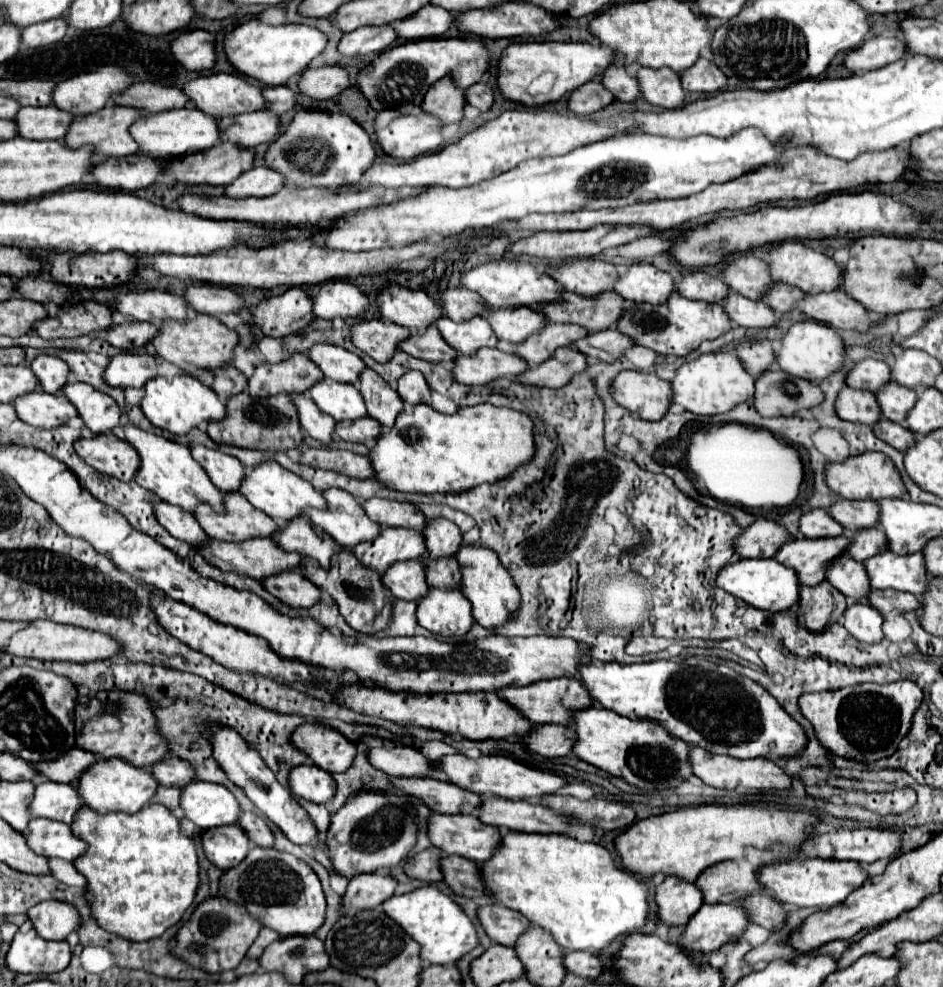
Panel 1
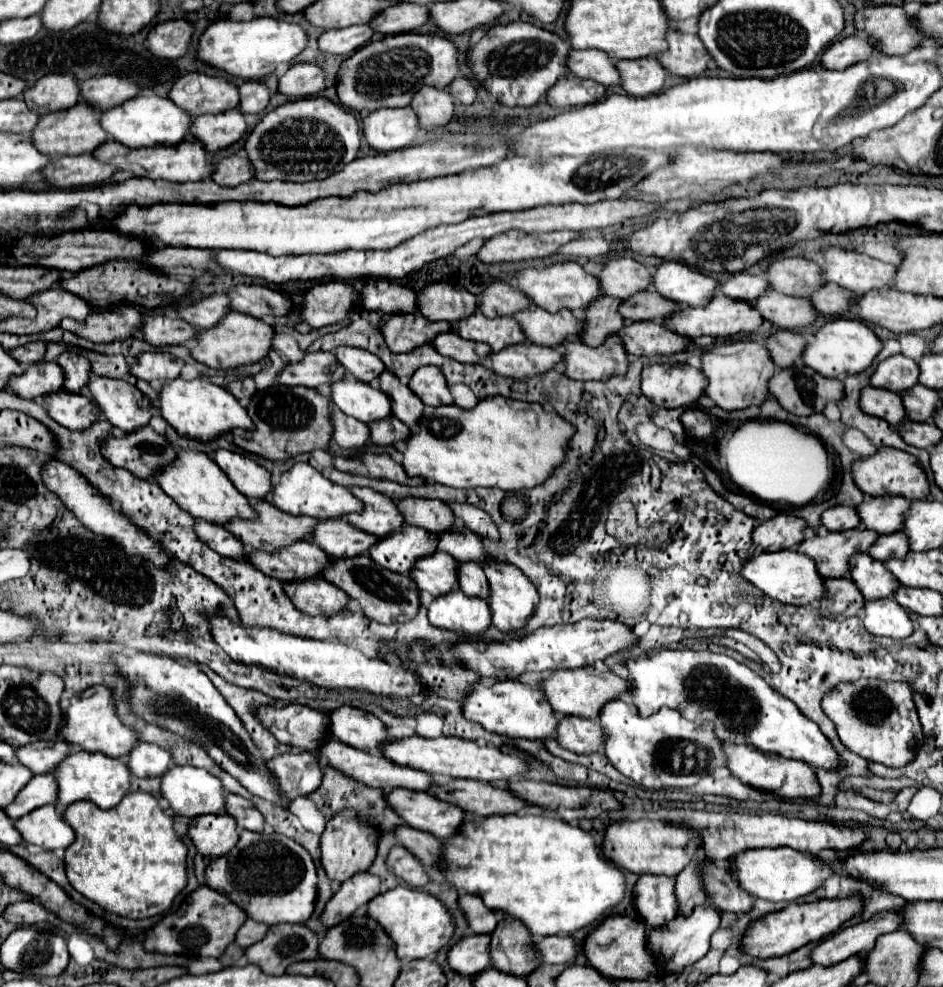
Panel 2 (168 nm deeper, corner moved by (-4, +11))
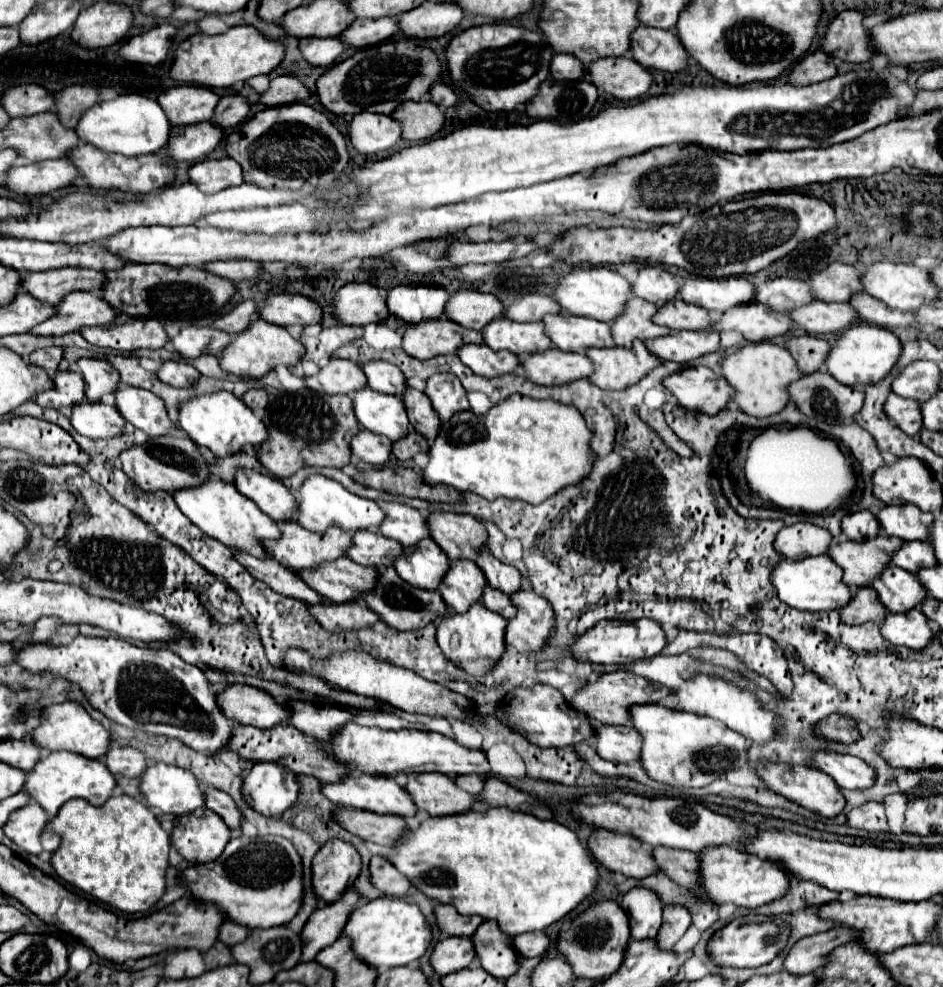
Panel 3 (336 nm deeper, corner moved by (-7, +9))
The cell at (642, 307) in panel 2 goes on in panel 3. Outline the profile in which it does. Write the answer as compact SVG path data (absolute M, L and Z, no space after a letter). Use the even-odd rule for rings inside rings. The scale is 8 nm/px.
M674 298L658 306L656 314L652 316L652 322L656 322L658 326L666 326L670 330L700 330L712 324L704 308L686 304L680 298Z

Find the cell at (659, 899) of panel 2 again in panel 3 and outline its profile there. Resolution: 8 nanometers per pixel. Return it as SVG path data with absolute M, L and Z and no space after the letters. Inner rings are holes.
M634 886L622 898L622 908L628 912L630 934L634 940L654 938L662 926L662 900L660 896L644 886Z

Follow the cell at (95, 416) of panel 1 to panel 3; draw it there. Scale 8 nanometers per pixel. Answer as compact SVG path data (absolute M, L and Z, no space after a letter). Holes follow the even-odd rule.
M118 384L114 390L114 398L122 418L134 428L142 430L148 438L164 436L174 428L166 414L164 402L156 394L144 388Z

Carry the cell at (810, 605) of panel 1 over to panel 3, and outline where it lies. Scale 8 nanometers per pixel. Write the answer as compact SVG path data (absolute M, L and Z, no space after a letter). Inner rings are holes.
M860 586L856 588L848 606L840 610L840 620L844 624L864 624L864 622L878 624L880 618L884 618L884 614L886 610L884 606L880 606L880 602L876 602L876 594L872 594L872 588Z

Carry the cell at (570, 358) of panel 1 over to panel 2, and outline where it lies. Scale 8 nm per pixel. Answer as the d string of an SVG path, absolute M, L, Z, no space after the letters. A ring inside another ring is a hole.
M617 334L609 336L605 344L597 348L589 348L579 340L567 340L563 354L565 374L573 380L607 380L625 374L629 368L629 354Z

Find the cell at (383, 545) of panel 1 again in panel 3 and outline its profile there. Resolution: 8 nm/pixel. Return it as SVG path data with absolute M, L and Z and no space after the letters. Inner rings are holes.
M424 538L406 548L402 558L394 562L394 568L404 582L424 590L436 590L440 578L448 570L448 556L438 550L438 544L432 538Z

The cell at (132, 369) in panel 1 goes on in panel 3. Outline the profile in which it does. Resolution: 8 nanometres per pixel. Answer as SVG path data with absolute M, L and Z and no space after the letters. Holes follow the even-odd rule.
M166 360L166 362L162 362L156 376L170 386L188 388L200 378L200 372L186 360Z

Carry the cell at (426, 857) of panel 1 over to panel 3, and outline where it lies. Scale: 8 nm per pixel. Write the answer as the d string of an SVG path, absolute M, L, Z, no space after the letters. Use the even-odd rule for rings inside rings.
M372 856L370 874L372 884L386 896L404 896L412 888L412 882L404 874L400 874L388 858Z

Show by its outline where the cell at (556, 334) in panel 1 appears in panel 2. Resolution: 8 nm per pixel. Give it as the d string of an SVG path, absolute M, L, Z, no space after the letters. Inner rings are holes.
M603 296L601 300L595 300L589 308L585 308L589 326L581 336L583 344L589 346L603 344L605 338L609 338L611 334L615 334L625 326L625 318L617 312L617 304L621 304L621 298Z

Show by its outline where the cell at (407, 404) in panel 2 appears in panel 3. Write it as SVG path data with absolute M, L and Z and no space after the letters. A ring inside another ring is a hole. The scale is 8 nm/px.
M406 386L406 390L404 390L404 406L406 406L408 420L410 420L412 428L416 432L424 434L424 438L428 442L432 442L432 438L436 438L436 430L440 428L440 418L432 410L432 404L428 402L426 394Z

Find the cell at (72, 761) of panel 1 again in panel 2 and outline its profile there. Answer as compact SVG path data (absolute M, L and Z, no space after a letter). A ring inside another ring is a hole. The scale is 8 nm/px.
M63 738L37 740L33 744L17 746L17 760L33 774L47 774L69 754L69 744Z

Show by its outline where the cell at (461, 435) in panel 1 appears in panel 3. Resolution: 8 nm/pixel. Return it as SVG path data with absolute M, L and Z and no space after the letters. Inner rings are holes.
M512 394L486 414L476 416L466 410L442 422L428 450L430 460L422 470L422 478L428 484L446 484L488 500L506 496L540 504L588 474L594 460L588 446L590 436L592 432L574 406Z

